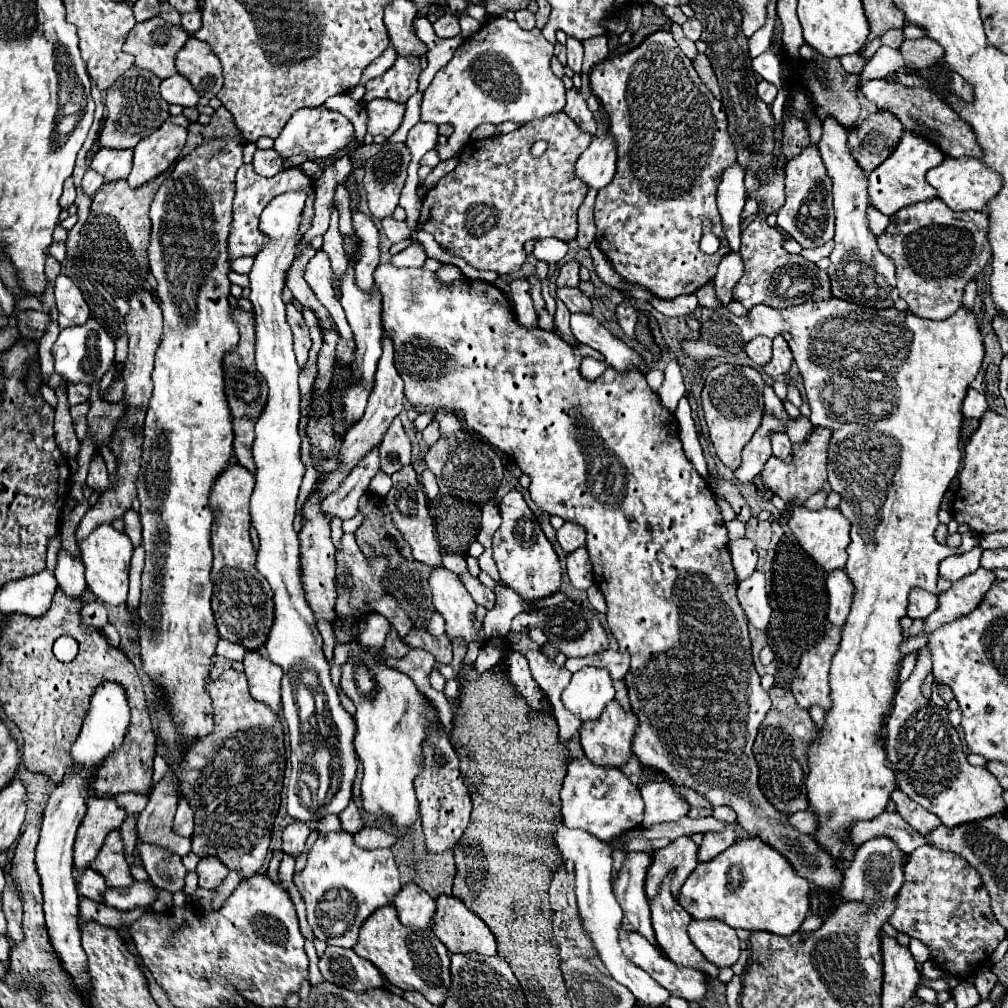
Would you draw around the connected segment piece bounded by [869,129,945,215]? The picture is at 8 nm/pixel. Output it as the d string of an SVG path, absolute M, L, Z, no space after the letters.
M905 129L903 137L899 139L899 145L893 149L891 157L887 157L887 161L883 161L871 175L869 175L869 199L871 205L877 207L881 213L885 215L893 215L899 209L913 205L917 201L925 201L935 197L935 189L927 183L925 175L931 167L939 165L945 159L943 151L929 141L927 137Z

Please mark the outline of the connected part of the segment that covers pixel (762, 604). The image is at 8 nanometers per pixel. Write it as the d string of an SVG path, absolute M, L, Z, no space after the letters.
M755 571L751 577L739 581L737 599L755 629L765 631L771 619L769 593L767 593L767 577L761 571Z

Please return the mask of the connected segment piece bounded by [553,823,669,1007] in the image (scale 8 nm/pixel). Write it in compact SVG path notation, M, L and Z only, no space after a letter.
M557 823L553 839L559 847L559 853L565 859L571 859L575 863L575 895L577 895L577 905L579 905L579 917L583 921L583 927L587 931L587 935L591 937L599 959L603 961L603 965L607 967L609 975L619 981L621 985L625 985L637 1001L641 1001L643 1005L653 1005L653 1007L663 1007L663 1003L669 999L667 989L659 987L657 981L653 981L651 975L647 975L643 969L639 969L637 965L629 963L627 957L623 955L621 947L619 947L619 933L617 927L621 923L621 907L613 895L613 885L611 885L611 853L613 853L613 845L599 841L597 837L591 837L587 831L583 829L567 829L567 825Z

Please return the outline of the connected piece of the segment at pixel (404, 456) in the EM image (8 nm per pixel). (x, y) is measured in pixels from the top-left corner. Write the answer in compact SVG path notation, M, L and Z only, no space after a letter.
M395 417L393 423L389 425L383 437L383 445L379 447L379 453L381 453L381 471L385 471L387 475L393 475L403 465L411 463L411 443L403 431L403 423L399 417Z

